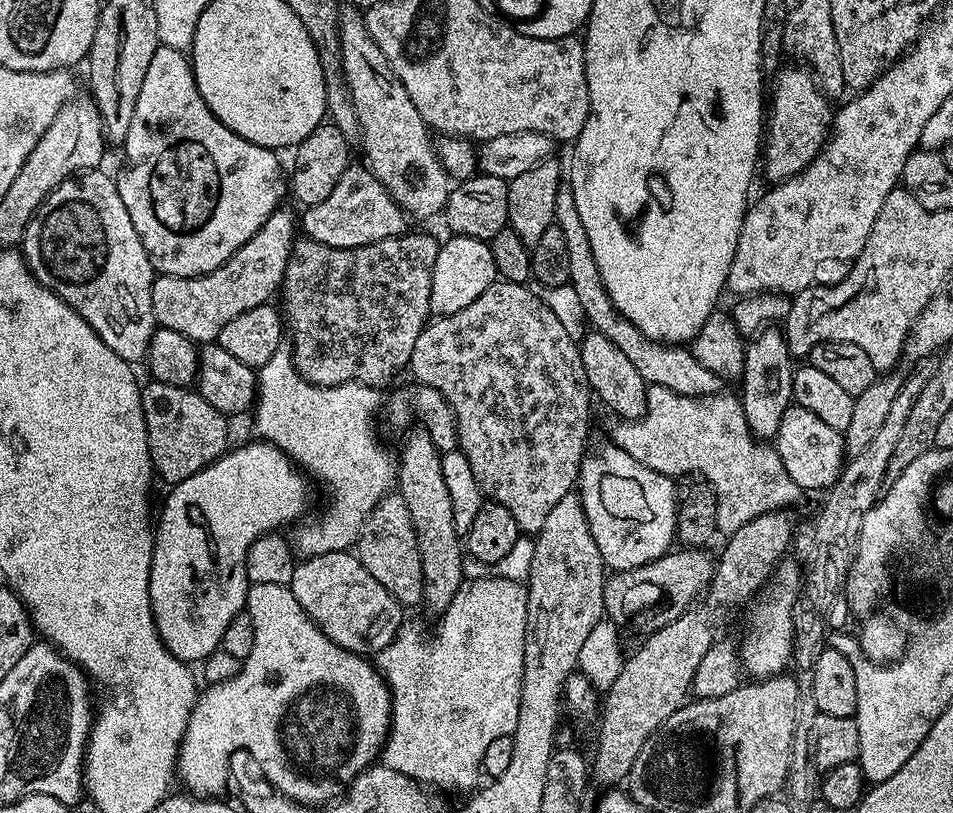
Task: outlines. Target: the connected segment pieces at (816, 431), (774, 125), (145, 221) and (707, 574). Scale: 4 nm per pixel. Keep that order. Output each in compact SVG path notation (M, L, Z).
M799 406L788 407L782 416L774 439L774 447L780 453L786 472L794 482L798 482L802 490L822 488L828 490L840 476L840 471L846 463L844 451L844 434L834 430L834 426L826 426L810 410Z
M807 67L784 68L772 84L772 105L766 111L766 131L762 136L762 172L772 182L789 180L824 147L830 135L834 108Z
M157 47L157 52L147 57L142 69L142 86L138 90L138 102L134 106L134 118L130 118L130 130L126 134L122 151L124 151L124 169L116 180L118 194L122 194L122 202L126 210L130 210L130 222L134 222L134 230L138 230L138 238L142 238L142 246L150 258L153 269L162 276L201 276L229 260L235 252L258 230L262 230L262 222L270 218L270 214L281 203L280 200L286 196L286 172L280 169L280 160L271 148L263 148L230 130L216 117L206 106L202 94L196 85L196 79L192 73L189 57L185 53L173 48Z
M689 547L680 550L684 552L676 551L670 550L654 563L638 566L634 570L612 572L604 582L605 617L617 626L637 628L640 634L647 634L674 622L674 618L697 603L698 597L712 581L713 553L711 556L704 548Z

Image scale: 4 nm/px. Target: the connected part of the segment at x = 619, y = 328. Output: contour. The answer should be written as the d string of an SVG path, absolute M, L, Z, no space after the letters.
M561 183L558 198L554 198L555 223L566 241L566 254L570 261L570 278L568 284L580 303L586 319L592 323L591 327L597 332L606 334L626 358L642 374L645 384L651 386L666 386L666 390L674 390L683 396L712 396L721 391L722 378L714 370L706 370L698 358L687 347L661 344L659 340L652 340L634 322L630 322L616 309L610 294L606 294L606 286L602 282L602 274L598 274L598 262L594 258L594 249L590 246L590 238L586 235L586 226L582 222L582 214L574 202L574 190L571 183Z

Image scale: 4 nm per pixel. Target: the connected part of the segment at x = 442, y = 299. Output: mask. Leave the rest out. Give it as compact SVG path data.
M455 234L447 238L448 241L440 244L438 258L434 262L432 271L430 306L436 316L449 316L470 306L470 302L474 302L478 294L485 292L498 279L494 266L494 254L489 241Z

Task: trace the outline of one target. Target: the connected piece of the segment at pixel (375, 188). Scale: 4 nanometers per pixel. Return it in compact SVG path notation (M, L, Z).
M349 163L348 169L338 178L338 186L322 202L307 205L298 224L303 235L314 242L335 248L357 248L382 238L403 236L409 231L410 220L396 199L384 188L382 182L363 163Z

